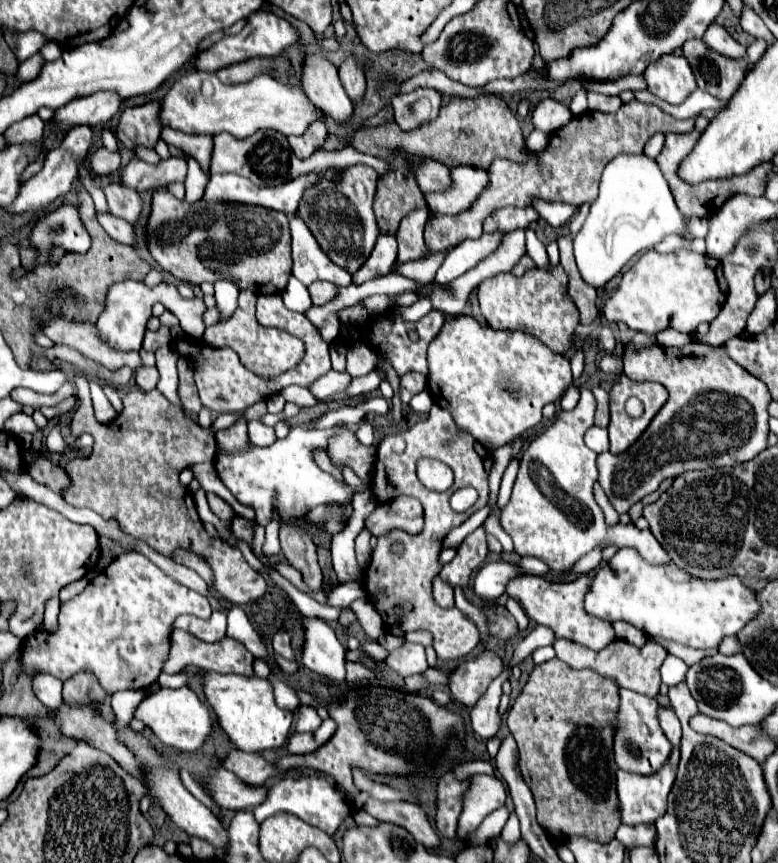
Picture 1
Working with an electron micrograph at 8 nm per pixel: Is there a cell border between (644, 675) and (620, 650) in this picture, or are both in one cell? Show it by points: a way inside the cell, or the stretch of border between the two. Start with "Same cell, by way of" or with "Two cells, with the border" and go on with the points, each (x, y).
Same cell, by way of (637, 659)

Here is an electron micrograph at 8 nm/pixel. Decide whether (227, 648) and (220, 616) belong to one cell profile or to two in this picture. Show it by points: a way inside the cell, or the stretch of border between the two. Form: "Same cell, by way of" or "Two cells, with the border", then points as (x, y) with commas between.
Two cells, with the border (173, 629), (180, 628), (181, 630), (189, 631), (193, 638), (201, 639), (206, 643), (220, 642), (220, 639), (226, 636)

